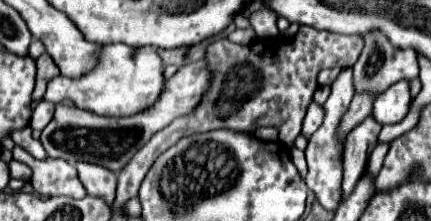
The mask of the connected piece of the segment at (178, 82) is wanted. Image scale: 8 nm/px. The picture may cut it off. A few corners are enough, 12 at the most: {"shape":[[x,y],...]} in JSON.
{"shape":[[204,61],[164,81],[150,109],[104,117],[57,104],[48,157],[116,173],[208,87]]}

